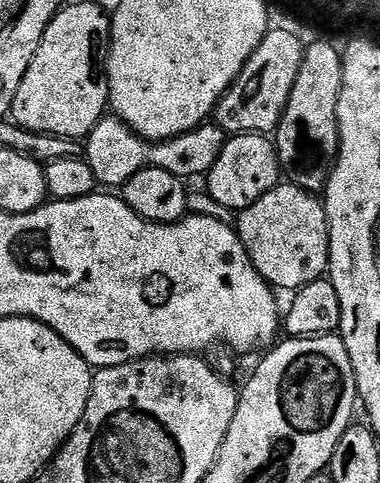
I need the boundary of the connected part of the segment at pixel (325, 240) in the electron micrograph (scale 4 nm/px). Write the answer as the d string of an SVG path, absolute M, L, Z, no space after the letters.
M280 183L237 217L237 232L253 267L276 290L294 291L328 272L329 223L323 202L301 187Z

